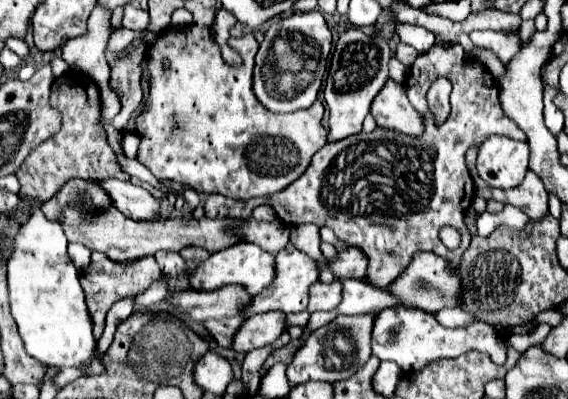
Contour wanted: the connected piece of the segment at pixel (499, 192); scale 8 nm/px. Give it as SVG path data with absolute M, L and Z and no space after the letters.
M529 171L525 175L525 179L521 181L521 185L517 185L513 189L493 189L493 187L485 185L485 181L479 179L475 183L475 193L483 199L495 199L501 203L509 203L509 205L521 209L533 221L539 221L549 213L547 191L543 187L541 177L537 177L533 171Z

